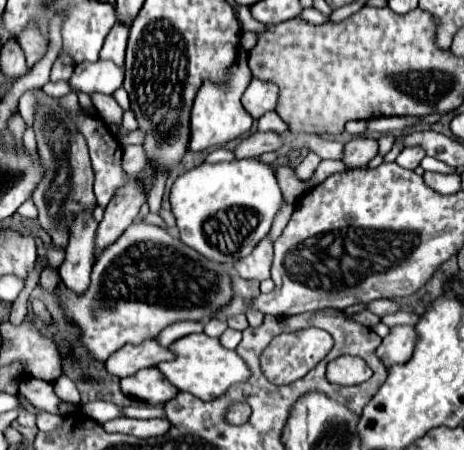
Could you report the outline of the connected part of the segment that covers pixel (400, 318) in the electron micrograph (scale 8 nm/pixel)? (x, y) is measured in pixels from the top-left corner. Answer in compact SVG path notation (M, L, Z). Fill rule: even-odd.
M402 311L396 314L385 315L381 318L381 322L389 327L396 325L409 324L415 325L420 320L421 316L416 314L410 314L408 312Z

